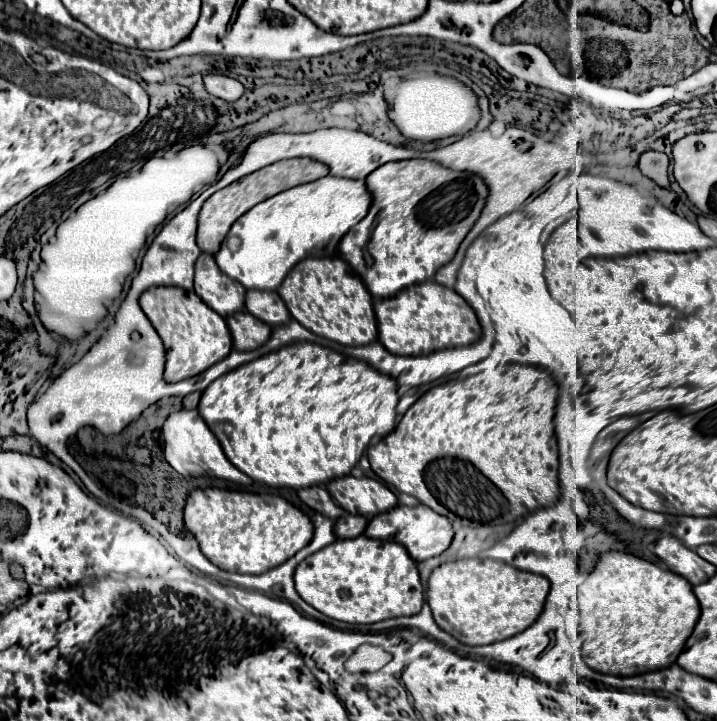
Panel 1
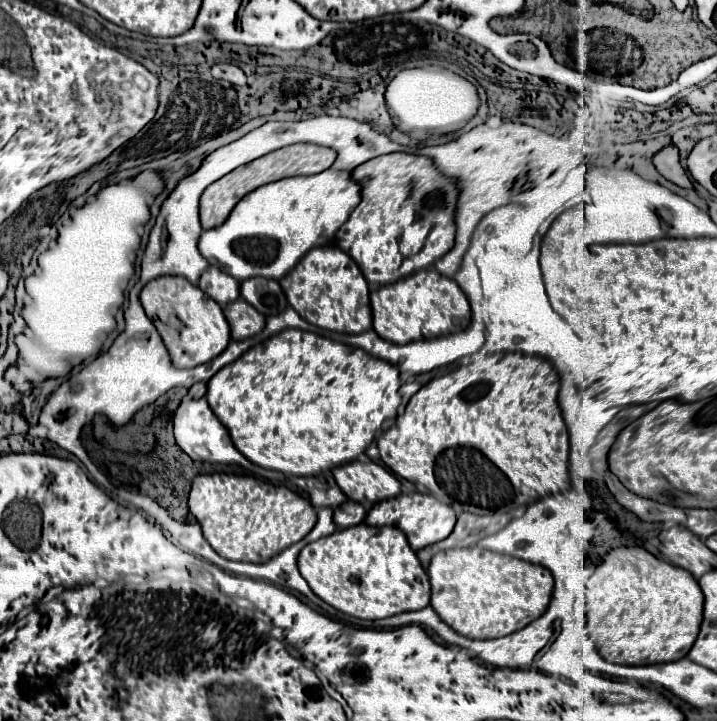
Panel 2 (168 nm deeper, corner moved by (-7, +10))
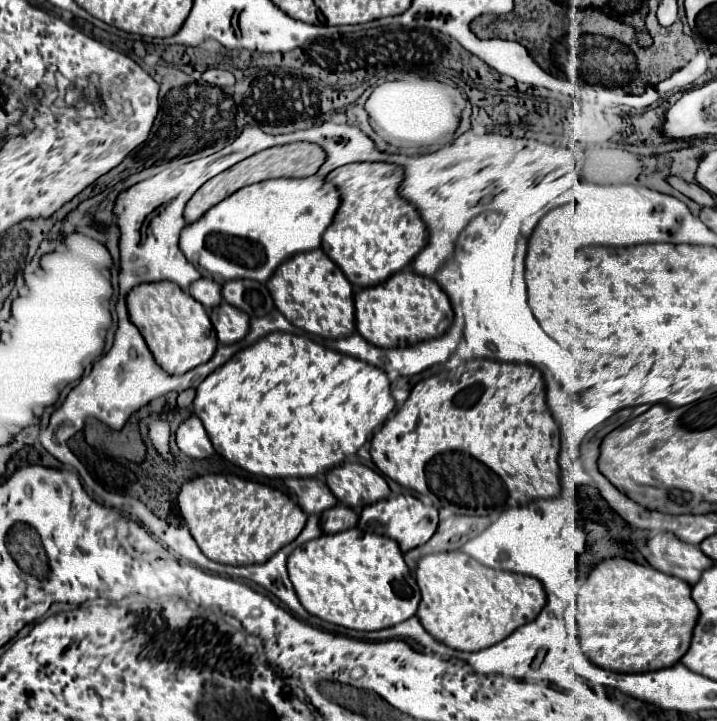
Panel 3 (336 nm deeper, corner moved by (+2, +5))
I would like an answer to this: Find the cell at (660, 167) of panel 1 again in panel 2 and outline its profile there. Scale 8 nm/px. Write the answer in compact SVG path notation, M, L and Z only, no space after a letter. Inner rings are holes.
M667 144L663 146L655 156L653 156L653 164L659 170L659 174L663 174L667 180L671 180L673 184L681 186L681 188L691 188L691 180L687 176L687 172L681 168L679 164L679 150L675 144Z

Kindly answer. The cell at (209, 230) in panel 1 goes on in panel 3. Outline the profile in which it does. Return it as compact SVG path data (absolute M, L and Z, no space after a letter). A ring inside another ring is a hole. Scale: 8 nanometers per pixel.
M298 141L298 143L288 143L288 145L278 145L278 147L270 147L264 149L258 155L252 155L248 159L244 159L242 163L236 163L232 169L226 169L222 175L216 175L210 183L204 183L194 195L192 199L186 203L184 209L184 219L186 223L194 223L200 215L204 215L210 207L214 207L216 203L220 203L222 199L226 199L228 195L236 193L238 189L258 183L258 181L266 181L266 179L276 179L276 177L310 177L314 175L320 165L326 161L326 153L320 145L316 143L308 143L308 141Z

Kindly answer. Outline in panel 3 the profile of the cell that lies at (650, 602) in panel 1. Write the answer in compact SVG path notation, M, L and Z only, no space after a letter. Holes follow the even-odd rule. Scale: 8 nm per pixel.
M606 559L578 589L576 619L582 651L592 663L618 673L646 673L670 667L686 655L698 609L682 579L628 559Z

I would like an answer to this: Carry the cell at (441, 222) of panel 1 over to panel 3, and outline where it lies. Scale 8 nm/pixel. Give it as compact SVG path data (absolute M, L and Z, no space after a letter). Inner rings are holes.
M388 163L342 165L328 175L328 181L334 183L336 189L342 193L342 205L338 207L332 225L324 231L320 249L330 255L330 259L342 269L346 279L350 279L350 283L356 287L370 287L382 283L382 279L388 279L390 275L394 275L394 271L406 267L426 243L426 227L418 211L398 195L398 185L402 177L402 169Z

